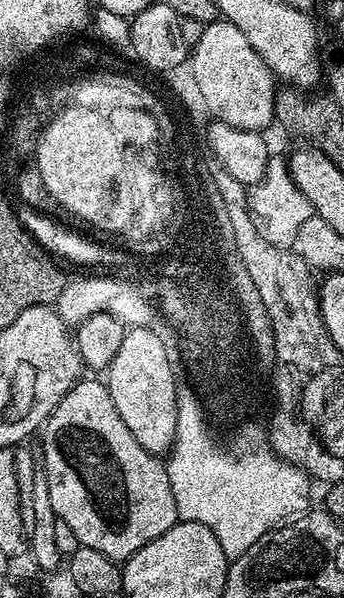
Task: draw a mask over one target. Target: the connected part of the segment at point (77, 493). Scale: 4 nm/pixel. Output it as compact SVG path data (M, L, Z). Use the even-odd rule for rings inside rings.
M89 378L79 380L78 383L74 385L74 389L54 407L54 415L46 421L41 436L42 460L46 463L44 475L48 482L48 491L52 500L52 510L55 511L57 519L68 522L69 529L76 534L76 538L79 539L81 547L100 550L100 554L104 554L112 561L125 562L130 559L132 554L136 554L136 550L140 550L148 542L160 538L160 534L164 534L172 525L179 523L178 511L176 510L176 498L172 498L172 482L168 482L166 464L163 463L159 457L154 456L148 450L144 450L144 446L140 446L140 442L136 442L136 437L132 435L132 430L128 430L128 426L124 426L124 418L120 418L120 414L116 411L116 402L112 402L110 389L103 381L101 384L100 381L89 380Z

